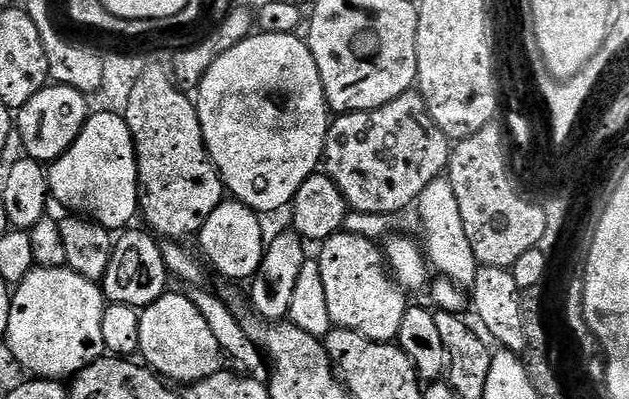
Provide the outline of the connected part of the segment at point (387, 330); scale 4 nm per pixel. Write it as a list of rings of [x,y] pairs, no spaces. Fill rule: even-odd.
[[[339,232],[320,242],[321,254],[315,257],[319,275],[323,275],[323,291],[327,291],[327,311],[334,326],[338,329],[350,329],[372,341],[396,342],[401,335],[403,315],[407,308],[406,290],[394,280],[382,246],[374,238]]]

